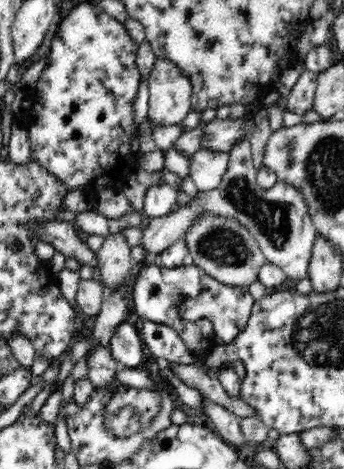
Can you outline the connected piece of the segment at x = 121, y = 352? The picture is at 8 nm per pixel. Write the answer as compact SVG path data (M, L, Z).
M126 321L120 322L112 330L108 347L114 360L120 366L135 367L144 363L143 341L140 340L138 333L138 326L132 326L132 324Z

